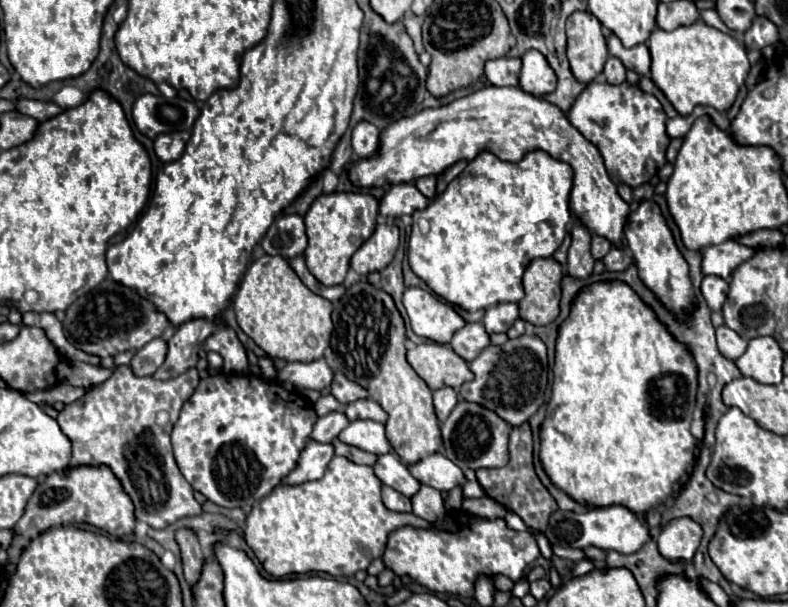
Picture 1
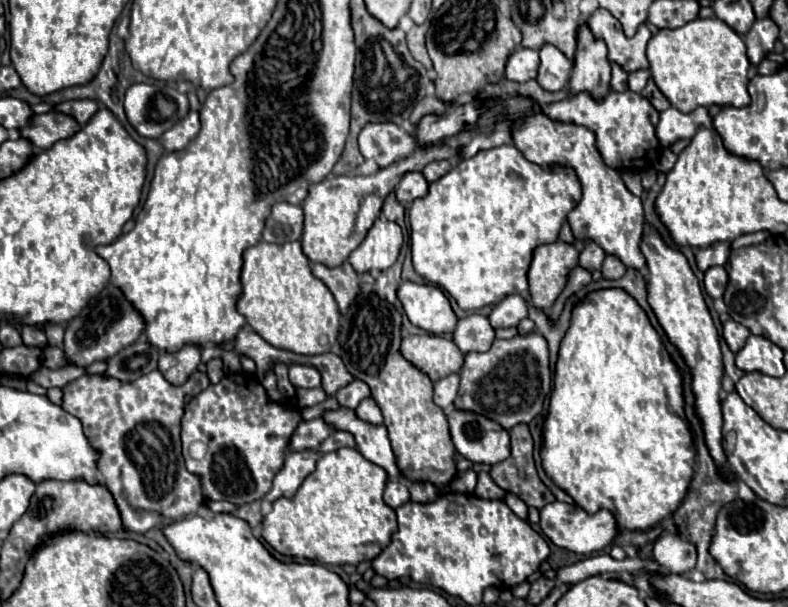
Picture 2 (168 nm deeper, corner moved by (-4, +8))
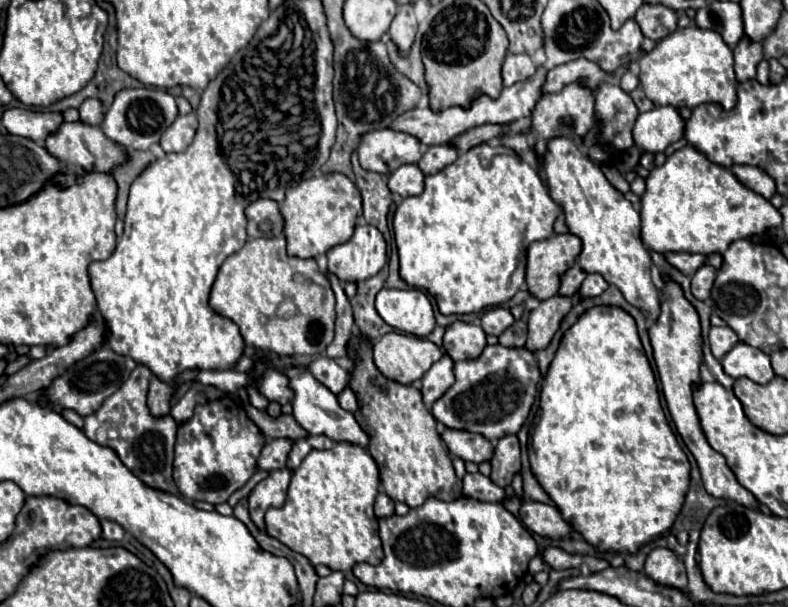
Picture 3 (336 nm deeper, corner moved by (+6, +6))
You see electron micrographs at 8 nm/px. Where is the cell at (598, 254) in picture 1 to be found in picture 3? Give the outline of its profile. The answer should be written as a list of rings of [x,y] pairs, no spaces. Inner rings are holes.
[[[574,265],[572,269],[568,269],[564,273],[564,277],[562,277],[562,287],[560,287],[558,295],[562,295],[562,297],[574,297],[574,293],[580,289],[580,283],[584,281],[584,277],[586,277],[586,273],[580,271],[578,265]]]

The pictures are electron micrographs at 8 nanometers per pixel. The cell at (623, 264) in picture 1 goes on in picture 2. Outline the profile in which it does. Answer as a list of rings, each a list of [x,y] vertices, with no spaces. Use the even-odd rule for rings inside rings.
[[[608,255],[604,259],[604,263],[602,263],[602,275],[606,279],[620,279],[626,273],[626,269],[628,267],[618,257],[614,257],[614,255]]]

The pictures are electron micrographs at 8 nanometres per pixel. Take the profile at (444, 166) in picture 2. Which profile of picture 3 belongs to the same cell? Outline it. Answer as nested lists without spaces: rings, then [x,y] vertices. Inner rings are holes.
[[[444,143],[444,145],[432,145],[428,147],[428,151],[422,155],[418,167],[422,169],[424,175],[434,175],[438,171],[442,171],[446,165],[454,163],[458,157],[458,149],[452,143]]]

